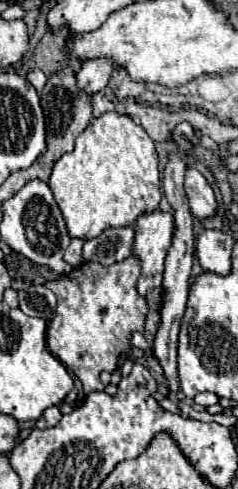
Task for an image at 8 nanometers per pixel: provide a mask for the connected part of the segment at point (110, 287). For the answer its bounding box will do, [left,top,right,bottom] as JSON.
[46,255,148,395]

